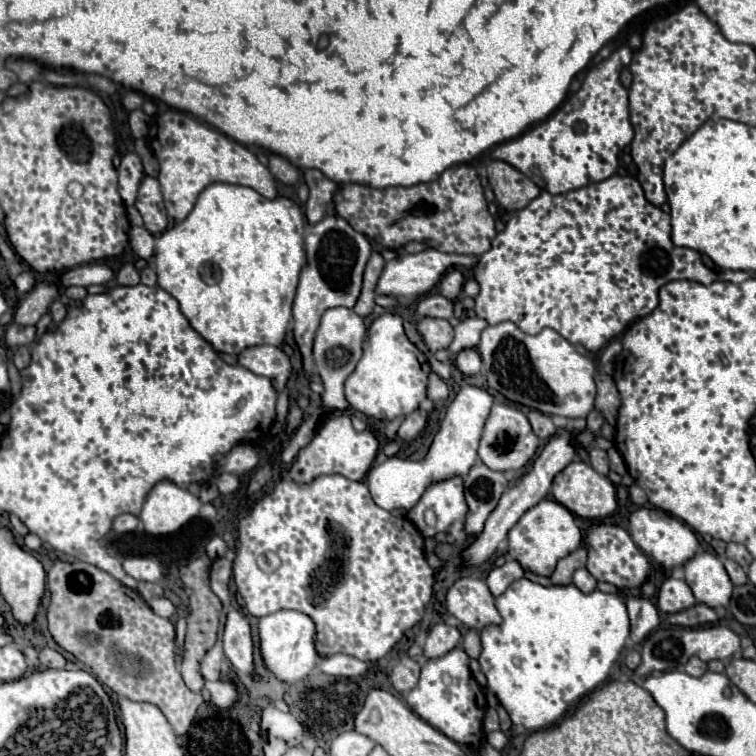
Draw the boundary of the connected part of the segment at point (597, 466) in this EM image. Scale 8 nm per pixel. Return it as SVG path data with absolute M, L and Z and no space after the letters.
M593 447L589 451L589 461L591 461L591 465L593 465L593 469L597 473L601 473L601 475L607 475L609 473L609 459L607 459L607 453L603 449Z

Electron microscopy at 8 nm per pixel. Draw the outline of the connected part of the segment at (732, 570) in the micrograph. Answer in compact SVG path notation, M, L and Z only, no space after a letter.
M725 559L725 569L727 569L727 575L731 577L733 585L743 585L743 583L747 583L745 569L743 569L741 565L737 565L735 561L731 561L731 559Z

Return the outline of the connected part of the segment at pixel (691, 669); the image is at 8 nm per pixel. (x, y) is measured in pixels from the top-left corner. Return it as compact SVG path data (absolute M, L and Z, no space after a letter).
M691 657L687 661L687 665L685 665L685 673L693 675L693 677L701 677L705 671L707 671L707 663L701 661L701 659L697 659L697 657Z

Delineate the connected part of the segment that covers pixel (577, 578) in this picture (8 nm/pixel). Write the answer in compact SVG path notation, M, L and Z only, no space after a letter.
M581 567L581 569L577 569L577 571L573 573L573 583L575 583L581 591L589 593L589 591L593 591L593 589L595 589L597 579L595 579L595 577L585 569L585 567Z

